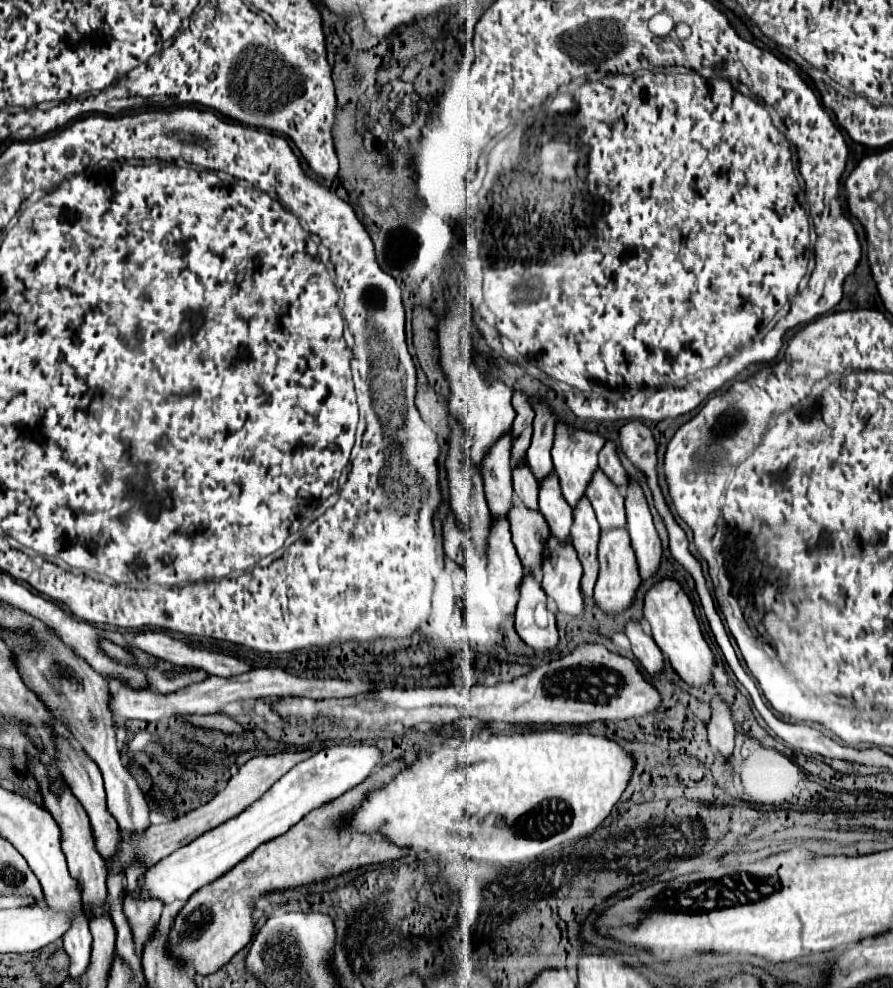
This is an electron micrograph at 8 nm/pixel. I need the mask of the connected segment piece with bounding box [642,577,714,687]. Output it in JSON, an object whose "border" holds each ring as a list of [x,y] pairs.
{"border":[[[664,577],[664,579],[652,583],[652,587],[644,595],[642,613],[644,613],[644,619],[652,627],[652,637],[656,641],[656,645],[670,659],[676,673],[686,683],[690,683],[694,687],[708,683],[712,667],[714,667],[714,655],[702,637],[702,631],[700,631],[698,619],[694,615],[692,603],[690,603],[688,595],[684,593],[682,585],[672,577]]]}

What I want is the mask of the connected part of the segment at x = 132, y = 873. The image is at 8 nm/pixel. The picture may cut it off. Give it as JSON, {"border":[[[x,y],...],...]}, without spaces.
{"border":[[[134,863],[134,865],[130,865],[130,867],[126,869],[126,889],[130,891],[130,895],[138,891],[138,877],[144,875],[146,869],[148,869],[148,867],[146,867],[146,865],[140,865],[140,863]]]}

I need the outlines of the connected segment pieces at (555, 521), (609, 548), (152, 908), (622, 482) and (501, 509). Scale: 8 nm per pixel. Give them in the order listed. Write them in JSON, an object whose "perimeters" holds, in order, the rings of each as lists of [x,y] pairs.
{"perimeters":[[[[550,473],[546,481],[540,481],[538,491],[538,507],[544,513],[550,531],[560,539],[570,539],[570,527],[572,527],[572,509],[566,505],[566,499],[562,497],[560,485],[558,485],[558,473]]],[[[610,529],[610,531],[600,533],[598,563],[600,563],[598,581],[594,585],[594,599],[596,599],[598,607],[604,613],[610,613],[610,615],[626,611],[632,605],[634,593],[636,593],[638,585],[640,585],[636,555],[634,555],[634,549],[630,545],[630,537],[628,537],[626,529]]],[[[128,897],[124,903],[126,903],[124,905],[126,921],[130,921],[130,929],[134,931],[134,943],[140,957],[146,941],[150,939],[150,933],[154,933],[154,929],[160,923],[162,903],[156,899],[136,899],[136,897]]],[[[606,441],[602,451],[600,451],[600,457],[598,457],[598,465],[600,469],[620,487],[624,489],[626,487],[626,481],[628,481],[628,475],[620,463],[620,455],[618,455],[618,447],[614,441]]],[[[510,431],[506,433],[506,437],[500,437],[500,441],[494,443],[494,449],[490,449],[490,453],[486,453],[480,469],[484,477],[484,491],[490,513],[508,515],[514,493],[510,485],[510,477],[512,477]]]]}

